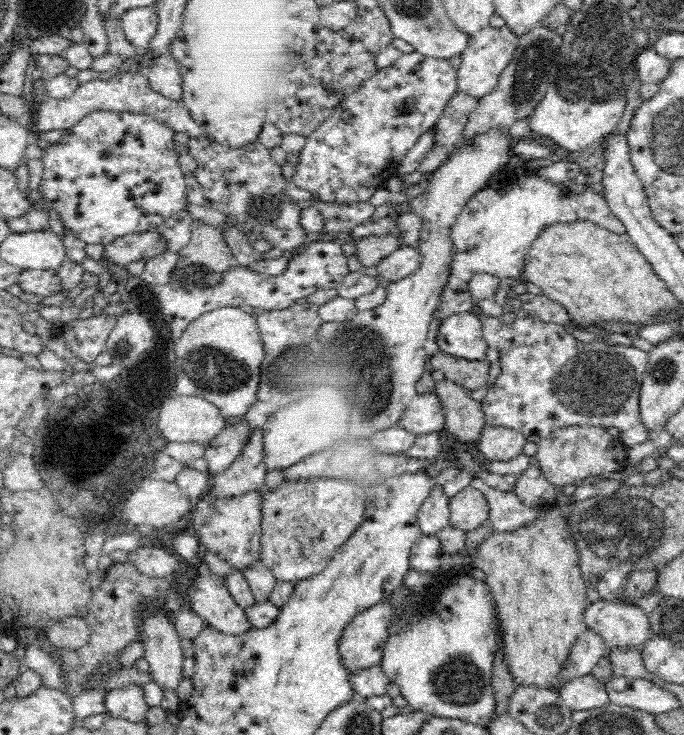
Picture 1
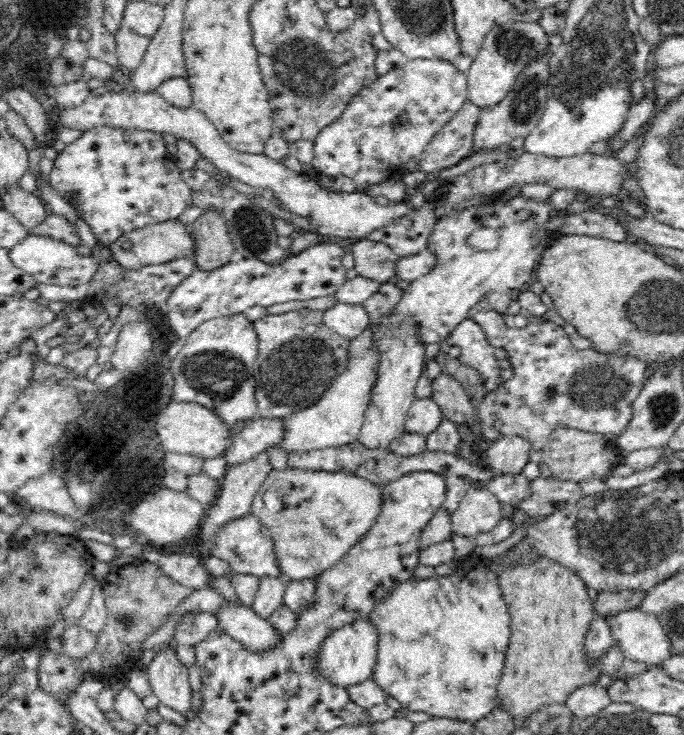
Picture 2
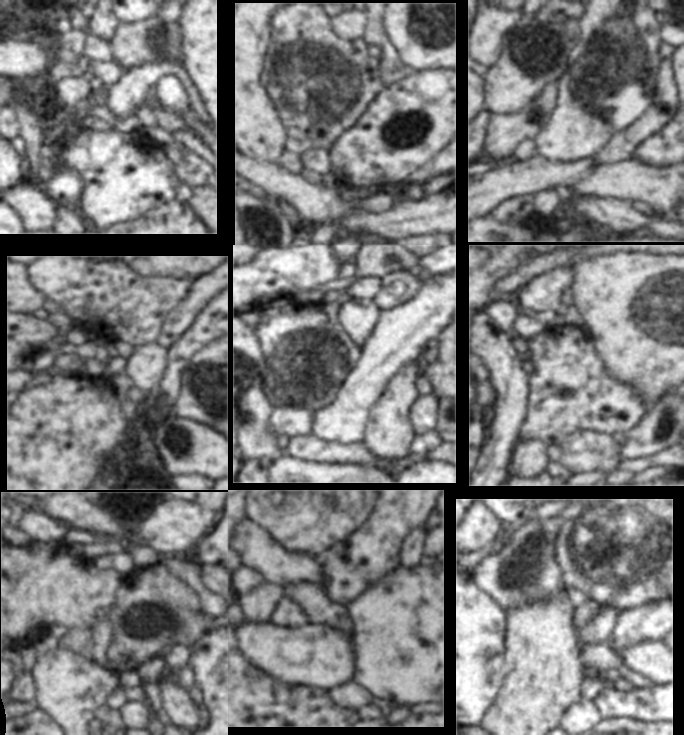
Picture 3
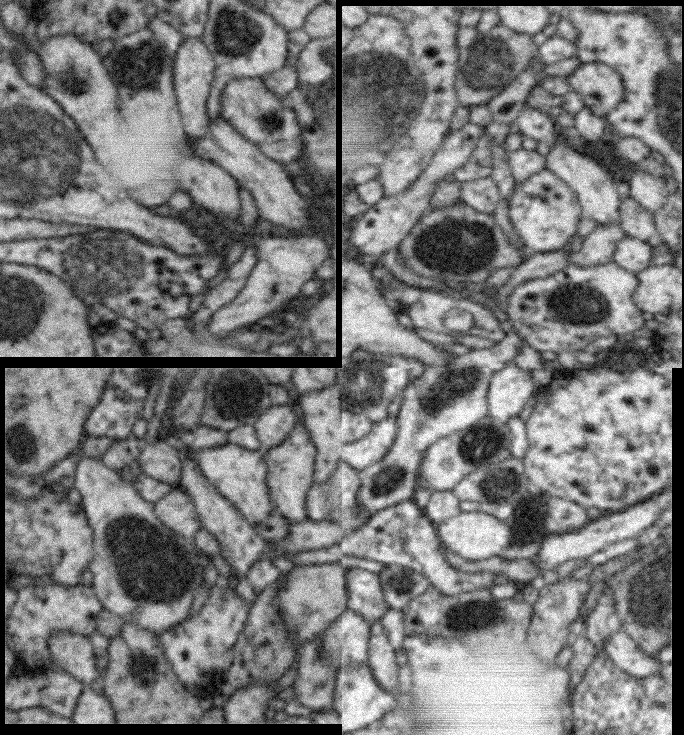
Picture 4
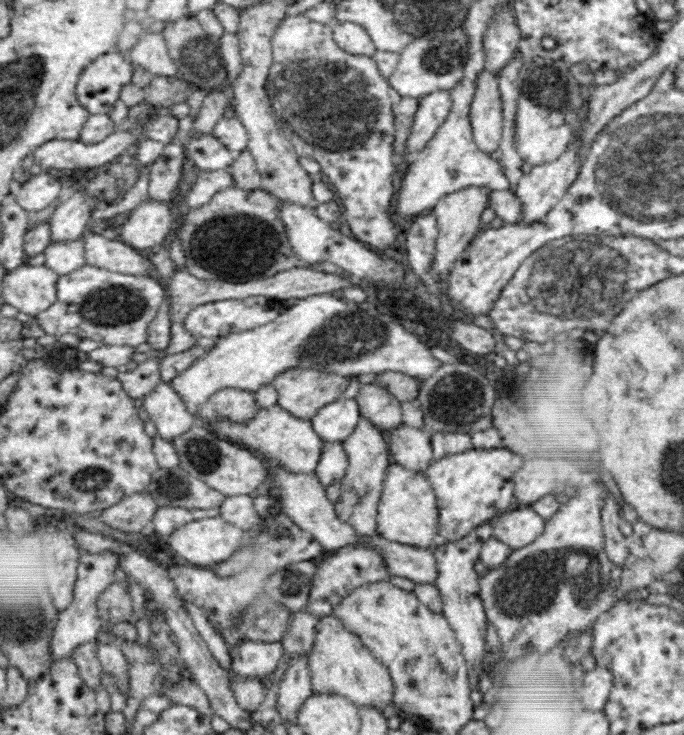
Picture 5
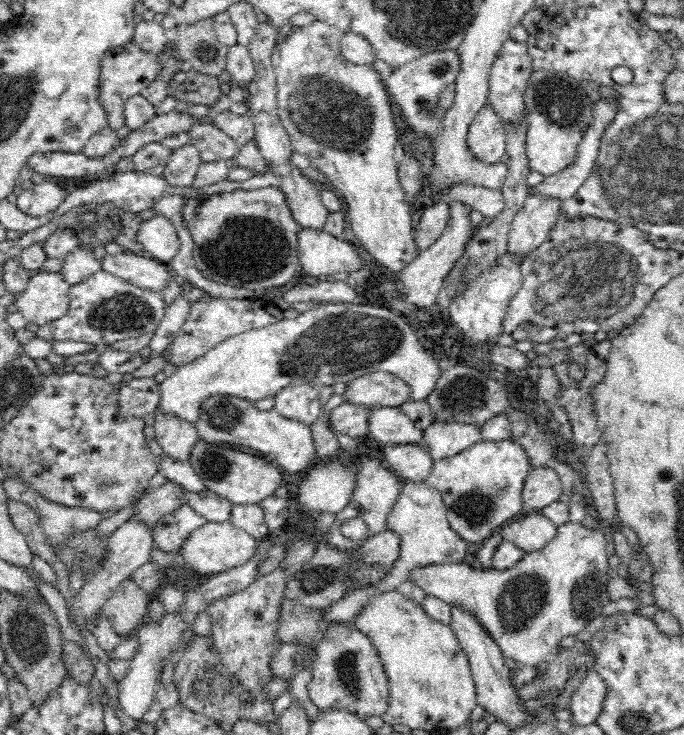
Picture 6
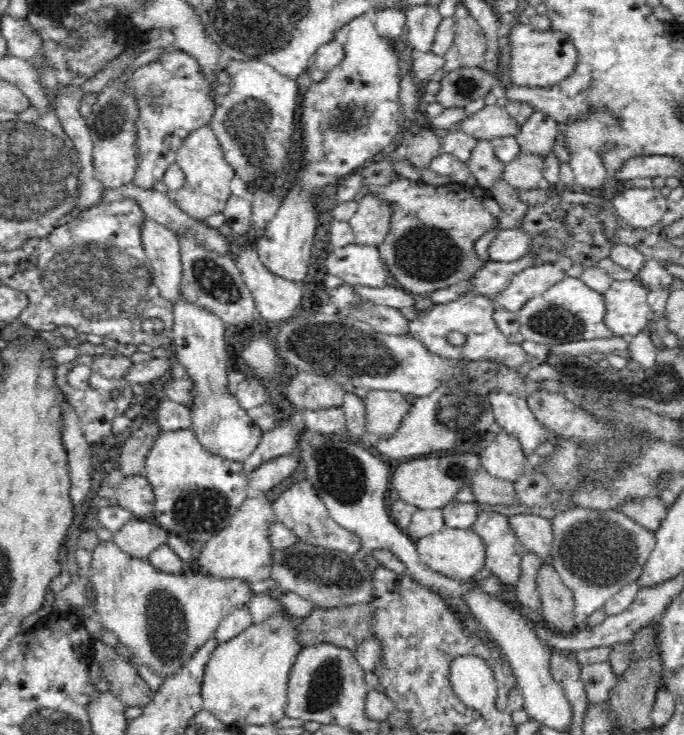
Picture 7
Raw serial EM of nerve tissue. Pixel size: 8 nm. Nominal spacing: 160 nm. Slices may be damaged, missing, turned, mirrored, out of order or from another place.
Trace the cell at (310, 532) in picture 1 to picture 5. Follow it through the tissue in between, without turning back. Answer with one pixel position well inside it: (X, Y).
(333, 463)

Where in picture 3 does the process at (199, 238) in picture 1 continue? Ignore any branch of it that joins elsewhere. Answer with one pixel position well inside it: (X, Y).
(207, 203)

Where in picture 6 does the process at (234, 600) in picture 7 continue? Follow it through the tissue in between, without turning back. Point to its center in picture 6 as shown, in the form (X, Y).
(554, 593)

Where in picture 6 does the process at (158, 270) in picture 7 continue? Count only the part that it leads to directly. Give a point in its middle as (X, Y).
(534, 223)

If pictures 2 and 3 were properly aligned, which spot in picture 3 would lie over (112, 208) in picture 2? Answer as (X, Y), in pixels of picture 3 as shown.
(101, 197)

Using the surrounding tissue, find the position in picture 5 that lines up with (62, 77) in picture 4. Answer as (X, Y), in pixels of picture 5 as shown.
(615, 88)

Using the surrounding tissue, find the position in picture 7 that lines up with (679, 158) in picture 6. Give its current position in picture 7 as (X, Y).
(4, 158)

